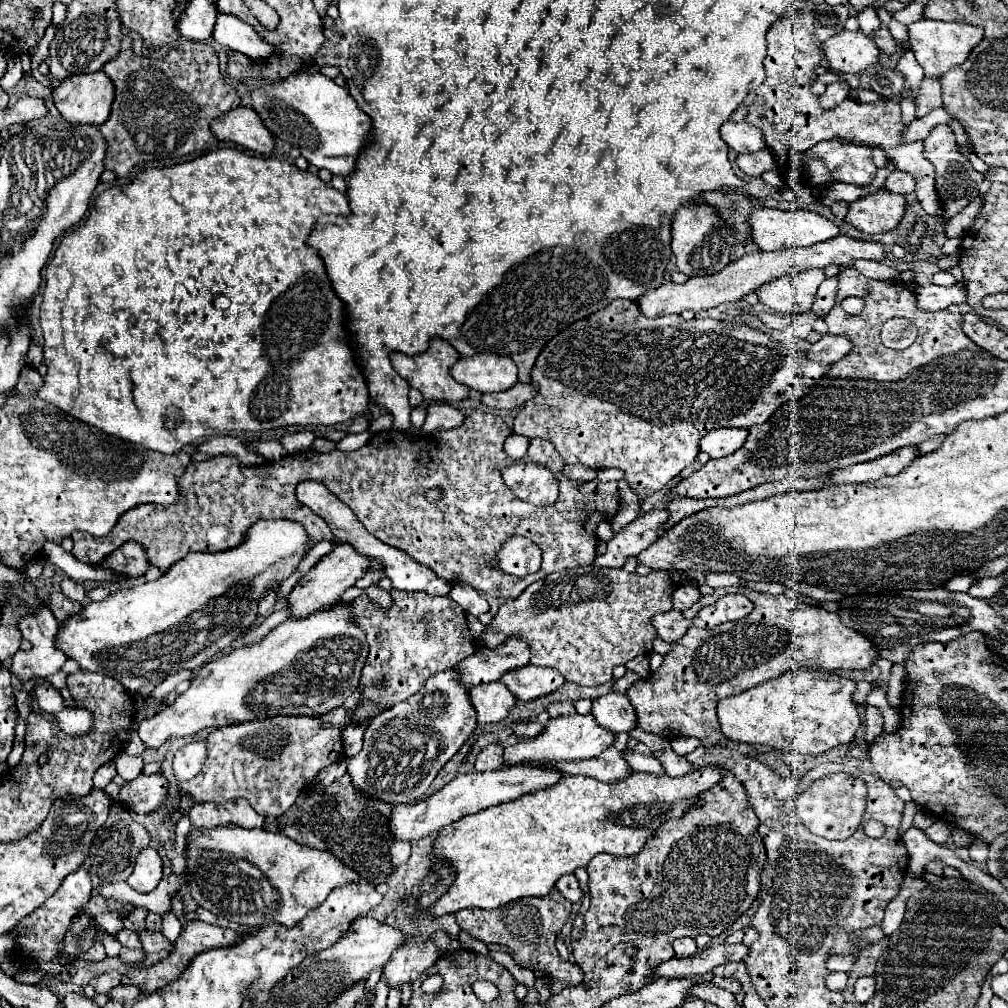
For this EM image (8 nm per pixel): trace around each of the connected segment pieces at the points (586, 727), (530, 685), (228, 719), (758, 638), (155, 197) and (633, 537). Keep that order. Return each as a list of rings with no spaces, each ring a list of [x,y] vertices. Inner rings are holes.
[[[591,714],[559,716],[559,718],[553,718],[547,722],[545,732],[541,736],[505,748],[503,758],[505,758],[505,764],[519,764],[525,760],[583,760],[583,758],[597,756],[599,752],[613,746],[613,742],[615,742],[615,734],[611,730],[599,726]]]
[[[529,664],[525,668],[517,668],[517,672],[509,672],[509,676],[505,676],[505,680],[501,682],[507,684],[507,688],[519,700],[527,702],[557,692],[565,684],[565,678],[553,668],[541,668]]]
[[[349,606],[329,608],[329,612],[317,612],[317,616],[307,616],[305,620],[285,620],[259,644],[235,648],[229,654],[201,666],[193,676],[191,688],[185,694],[179,694],[173,704],[161,708],[153,718],[139,722],[137,734],[147,748],[159,748],[169,738],[185,738],[205,728],[221,728],[227,724],[241,724],[279,714],[323,716],[329,710],[339,708],[355,692],[367,650],[369,646],[365,644],[365,634],[361,634],[361,628],[351,624]]]
[[[717,588],[715,594],[703,596],[701,604],[685,610],[683,616],[693,618],[703,604],[713,604],[723,594],[745,594],[755,604],[755,610],[743,620],[715,628],[701,630],[691,626],[679,642],[671,644],[673,652],[665,656],[663,666],[651,680],[639,680],[627,690],[641,730],[667,740],[695,736],[703,746],[715,746],[725,738],[717,720],[717,702],[721,698],[741,694],[793,668],[817,668],[821,672],[865,670],[879,658],[877,648],[863,634],[847,628],[837,614],[787,596],[761,594],[749,588]]]
[[[221,148],[171,168],[147,168],[133,182],[101,192],[89,218],[61,240],[45,270],[47,286],[41,302],[41,328],[45,336],[43,354],[47,376],[39,390],[39,398],[107,434],[161,454],[177,454],[187,444],[231,430],[265,432],[279,426],[333,426],[365,414],[369,394],[343,326],[343,302],[331,288],[323,260],[305,246],[305,236],[311,232],[317,216],[347,216],[349,212],[347,196],[309,170],[299,170],[295,164],[277,158],[249,156],[235,148]],[[217,294],[229,298],[231,304],[227,310],[217,310],[213,306]]]
[[[653,508],[645,512],[631,524],[623,526],[613,536],[613,540],[607,542],[607,552],[603,556],[597,556],[593,564],[605,568],[621,568],[629,556],[637,556],[661,536],[667,520],[669,520],[667,508]]]

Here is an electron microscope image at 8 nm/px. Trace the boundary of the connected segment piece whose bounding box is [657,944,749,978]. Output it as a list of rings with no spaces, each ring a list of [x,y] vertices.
[[[713,944],[693,958],[685,958],[685,960],[673,958],[661,964],[661,968],[657,968],[657,976],[699,978],[709,974],[715,966],[721,966],[727,962],[741,962],[747,954],[749,954],[749,948],[745,944]]]

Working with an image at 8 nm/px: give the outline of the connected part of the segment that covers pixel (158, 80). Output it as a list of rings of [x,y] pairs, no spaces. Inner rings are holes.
[[[123,36],[121,54],[103,66],[103,72],[115,84],[115,100],[109,120],[99,130],[109,140],[105,168],[115,172],[117,178],[125,178],[143,162],[211,150],[217,144],[209,128],[211,120],[241,104],[237,90],[225,84],[213,46],[187,40],[185,50],[171,50],[165,60],[149,60],[137,56],[131,42],[131,36]]]

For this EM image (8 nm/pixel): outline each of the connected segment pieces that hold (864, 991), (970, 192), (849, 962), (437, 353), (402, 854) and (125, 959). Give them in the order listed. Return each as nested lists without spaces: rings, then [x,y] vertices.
[[[869,976],[869,978],[859,978],[857,982],[855,982],[855,1000],[859,1002],[859,1004],[865,1004],[867,1000],[871,1000],[871,996],[873,996],[873,992],[875,992],[875,984],[873,984],[873,976]]]
[[[947,124],[935,126],[931,130],[931,134],[925,138],[925,148],[923,154],[925,158],[935,166],[935,188],[937,188],[937,196],[943,204],[943,214],[941,218],[947,222],[951,216],[959,214],[979,192],[979,184],[983,182],[983,174],[975,172],[975,168],[971,166],[971,162],[959,154],[955,150],[955,136],[951,132],[951,128]]]
[[[835,954],[829,956],[827,960],[827,970],[829,972],[847,972],[855,964],[855,956],[845,956],[845,954]]]
[[[433,338],[429,344],[429,350],[423,352],[421,356],[405,356],[401,352],[391,354],[391,364],[393,364],[395,372],[401,374],[409,382],[411,388],[417,388],[423,394],[425,402],[429,402],[429,404],[433,404],[433,402],[435,404],[453,404],[453,402],[461,402],[469,396],[469,388],[465,388],[463,384],[457,384],[449,374],[451,366],[457,360],[459,360],[457,350],[453,350],[451,344],[447,344],[441,338]]]
[[[395,842],[393,848],[389,850],[391,852],[391,864],[393,864],[393,872],[405,864],[409,860],[409,850],[411,850],[411,844],[409,842]]]
[[[122,947],[121,954],[119,954],[119,960],[123,964],[141,964],[145,960],[145,950],[143,948],[137,948],[137,950],[131,950],[131,948]]]

